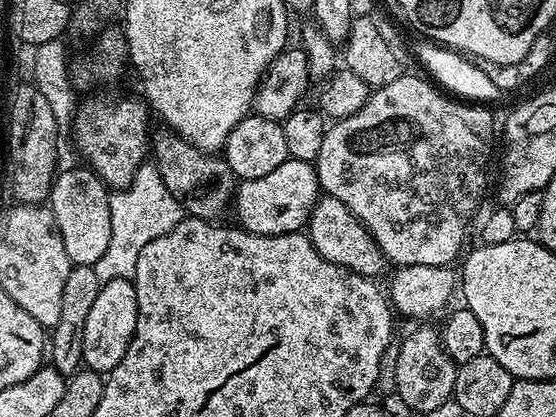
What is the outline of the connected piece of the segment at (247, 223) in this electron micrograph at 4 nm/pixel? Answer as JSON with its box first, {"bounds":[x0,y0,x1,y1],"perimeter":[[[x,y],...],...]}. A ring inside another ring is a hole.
{"bounds":[234,157,321,234],"perimeter":[[[289,157],[282,164],[278,164],[274,172],[266,172],[266,176],[257,178],[245,178],[237,185],[234,195],[235,221],[239,229],[248,230],[252,234],[294,234],[307,227],[308,217],[312,215],[314,204],[321,196],[315,165]]]}

